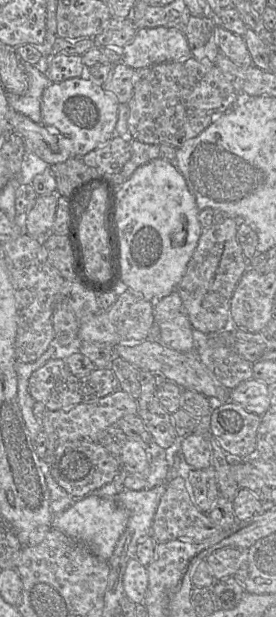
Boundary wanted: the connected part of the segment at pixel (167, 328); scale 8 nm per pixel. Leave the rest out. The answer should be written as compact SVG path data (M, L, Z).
M177 290L152 304L154 320L160 329L160 341L179 352L194 352L196 332Z

